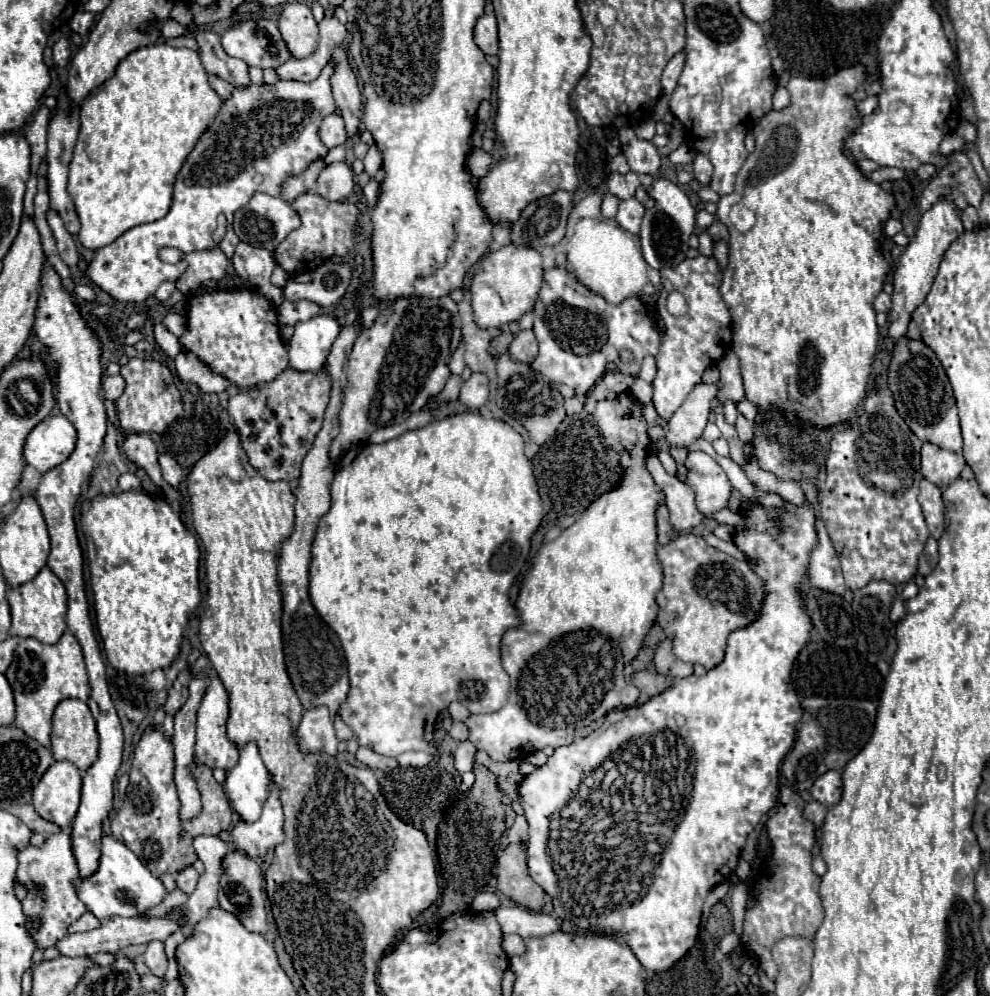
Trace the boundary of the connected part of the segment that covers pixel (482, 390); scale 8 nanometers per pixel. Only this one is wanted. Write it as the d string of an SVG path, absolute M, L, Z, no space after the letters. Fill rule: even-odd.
M473 372L471 378L463 384L459 400L469 408L481 408L489 398L489 378L481 372Z

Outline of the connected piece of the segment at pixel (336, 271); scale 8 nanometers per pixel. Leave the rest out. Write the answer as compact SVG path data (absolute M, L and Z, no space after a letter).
M327 260L317 270L313 270L307 284L297 284L289 280L283 288L283 294L289 300L309 300L321 308L327 308L341 300L349 282L351 268L347 264L333 264L331 260Z

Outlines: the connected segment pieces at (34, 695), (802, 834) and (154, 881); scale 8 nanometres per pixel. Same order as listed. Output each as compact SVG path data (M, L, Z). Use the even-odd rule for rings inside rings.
M65 632L61 640L53 646L41 644L35 638L25 638L19 642L15 656L17 656L17 676L13 682L13 694L17 704L15 726L25 730L25 734L35 738L43 746L49 746L51 716L55 706L67 698L79 698L87 702L91 692L81 646L77 638L69 632Z
M789 786L781 788L781 796L777 802L777 814L773 814L767 822L767 834L771 840L771 858L767 868L767 878L761 878L755 886L755 898L757 904L753 910L745 912L743 922L743 946L753 956L759 958L759 964L767 978L777 978L777 964L771 958L771 944L785 938L785 936L807 936L813 938L817 932L817 926L823 922L823 906L819 900L819 882L821 878L811 870L811 848L815 844L815 830L813 824L803 816L803 798Z
M113 836L101 838L101 856L99 856L99 868L87 876L77 878L73 884L77 898L87 906L89 912L93 912L99 920L107 920L111 916L137 916L151 906L157 906L165 898L165 888L159 878L155 878L141 860L121 842Z

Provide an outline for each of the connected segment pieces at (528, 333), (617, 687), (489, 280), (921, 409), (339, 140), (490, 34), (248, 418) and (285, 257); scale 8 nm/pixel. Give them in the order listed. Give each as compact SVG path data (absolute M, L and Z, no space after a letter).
M521 330L521 332L517 332L509 350L513 352L513 356L517 360L531 364L533 358L537 356L537 340L535 340L533 330Z
M623 392L615 400L599 402L595 418L605 442L615 450L621 450L625 482L593 502L593 506L589 506L573 526L563 530L559 538L545 542L535 556L533 572L529 572L521 584L515 602L521 626L507 630L501 638L503 670L511 680L509 700L493 714L471 714L465 720L469 742L473 742L477 750L485 750L495 762L517 760L545 746L565 746L573 738L573 730L569 728L575 728L577 724L587 726L617 708L631 708L639 698L639 690L625 682L623 666L637 656L639 650L633 650L631 642L643 640L655 623L659 610L656 595L661 588L661 566L655 556L655 510L657 502L663 502L663 494L653 482L649 470L645 470L651 440L647 436L643 406Z
M507 244L495 252L489 252L471 280L471 306L475 312L475 322L485 328L495 328L519 320L529 312L537 300L543 282L541 254L535 248Z
M901 336L897 340L887 368L887 384L893 394L897 412L921 442L931 442L945 450L961 454L963 440L953 390L939 358L923 340L911 340L907 336Z
M329 114L323 118L321 126L319 126L319 138L327 148L339 146L347 142L347 134L345 134L345 124L343 118L339 114Z
M483 14L473 30L475 44L485 52L495 56L499 52L499 40L497 40L497 20L493 14Z
M285 370L273 382L261 384L255 390L243 390L229 398L229 416L239 432L241 446L251 466L267 480L297 480L305 454L313 446L315 434L321 430L323 414L329 402L331 382L325 370L305 374Z
M299 194L291 202L293 210L301 216L301 226L293 230L277 248L275 248L275 260L281 268L285 268L289 274L303 274L317 268L325 258L323 254L337 254L347 256L355 242L357 232L357 220L359 220L359 208L353 202L341 200L341 202L329 202L319 194Z

